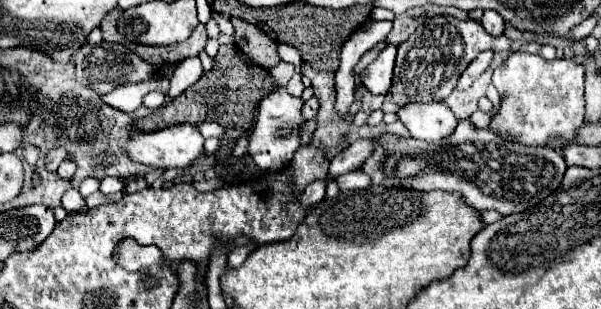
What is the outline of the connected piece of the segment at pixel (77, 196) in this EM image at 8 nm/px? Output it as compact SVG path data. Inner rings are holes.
M71 188L64 193L61 198L61 205L68 213L87 209L84 198L80 192L74 188Z

